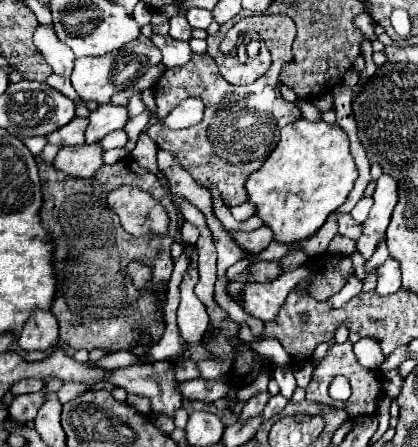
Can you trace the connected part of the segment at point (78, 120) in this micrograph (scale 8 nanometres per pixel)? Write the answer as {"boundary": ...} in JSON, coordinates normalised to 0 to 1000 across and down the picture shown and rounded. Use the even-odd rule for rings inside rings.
{"boundary":[[[177,262],[172,275],[124,293],[120,302],[110,302],[120,324],[139,324],[139,329],[163,329],[163,324],[196,324],[201,320],[201,289],[206,289],[211,271],[196,262]]]}

